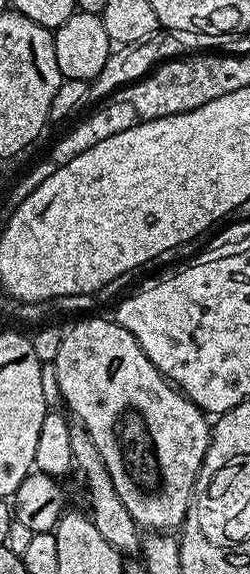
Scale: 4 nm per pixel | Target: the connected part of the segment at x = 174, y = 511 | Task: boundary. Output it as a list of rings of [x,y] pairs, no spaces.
[[[93,316],[84,317],[84,322],[79,322],[70,331],[64,333],[61,340],[61,348],[57,351],[53,363],[55,369],[55,382],[59,385],[59,394],[67,401],[67,406],[76,414],[74,416],[77,422],[88,430],[89,436],[93,438],[93,443],[97,446],[97,451],[101,452],[101,458],[105,462],[105,468],[108,469],[109,476],[112,478],[113,488],[116,489],[117,496],[121,498],[125,508],[128,509],[129,515],[133,518],[136,525],[147,532],[175,532],[183,525],[186,519],[187,509],[190,508],[190,500],[194,496],[194,482],[197,480],[201,464],[205,460],[205,452],[211,443],[212,423],[209,421],[208,415],[204,414],[201,408],[197,408],[190,400],[179,391],[179,387],[168,382],[163,377],[163,373],[155,367],[153,360],[149,360],[149,356],[145,356],[145,352],[141,352],[141,344],[137,344],[137,340],[128,330],[121,328],[121,324],[117,324],[110,317],[107,318],[91,318]]]

